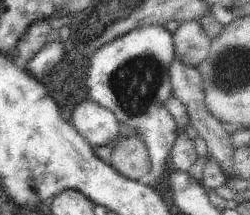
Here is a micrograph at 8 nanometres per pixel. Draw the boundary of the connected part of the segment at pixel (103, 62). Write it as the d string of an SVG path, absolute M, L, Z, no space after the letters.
M160 25L131 30L99 48L90 57L87 72L87 98L109 108L123 127L135 128L139 132L151 160L151 169L144 182L162 193L165 199L165 180L160 176L178 134L174 117L164 105L173 94L169 77L169 66L175 54L172 35Z

